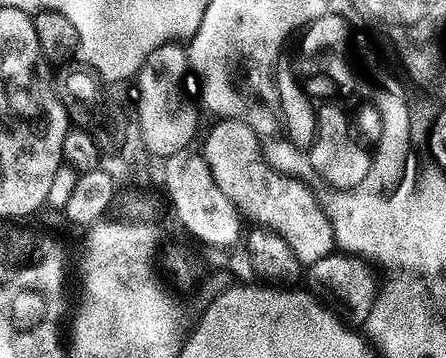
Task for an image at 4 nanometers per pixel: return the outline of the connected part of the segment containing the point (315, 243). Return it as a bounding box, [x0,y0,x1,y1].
[201,118,335,267]

